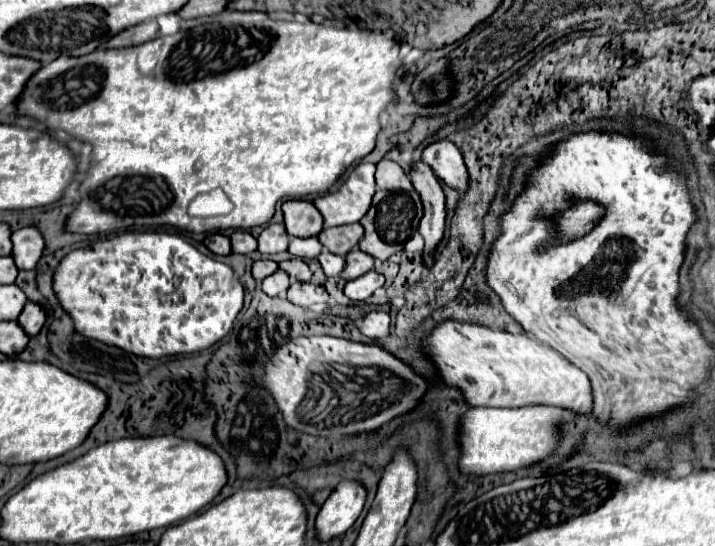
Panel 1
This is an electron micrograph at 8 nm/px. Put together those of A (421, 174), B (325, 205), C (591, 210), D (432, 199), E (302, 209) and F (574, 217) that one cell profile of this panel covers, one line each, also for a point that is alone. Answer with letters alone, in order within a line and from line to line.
A D
B
C F
E

